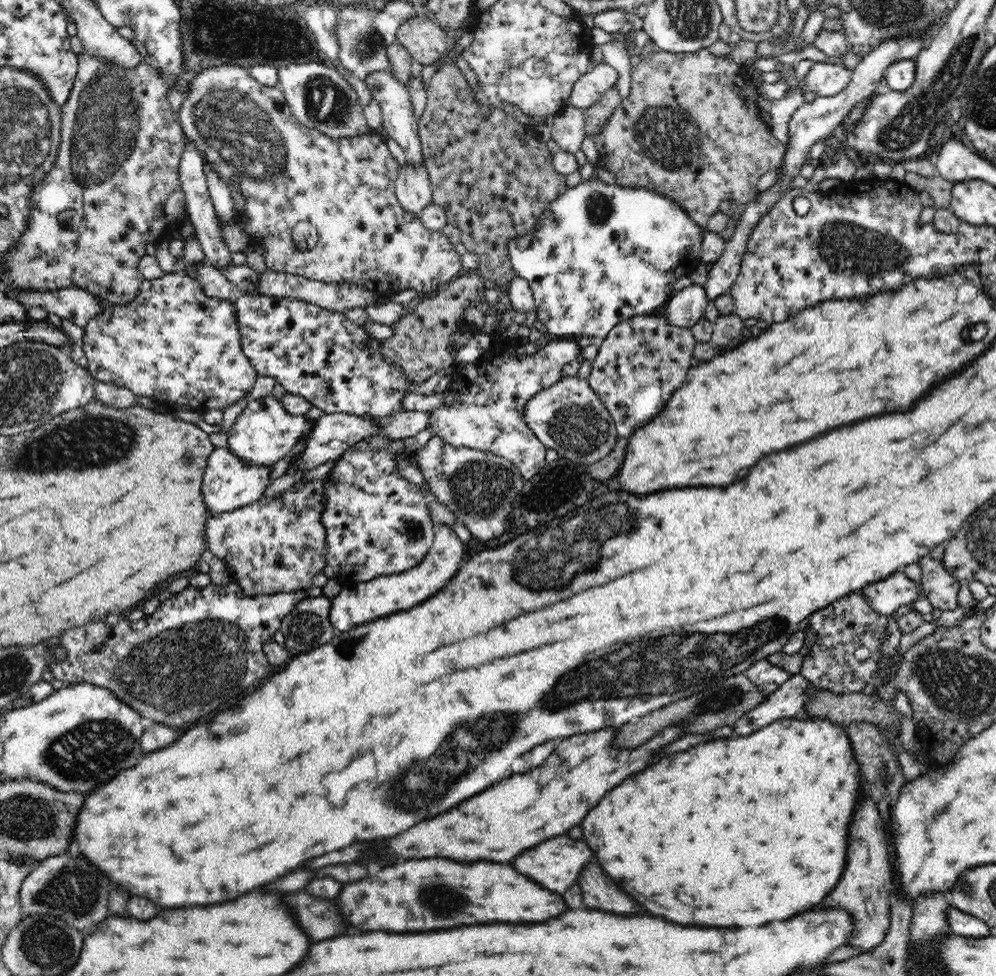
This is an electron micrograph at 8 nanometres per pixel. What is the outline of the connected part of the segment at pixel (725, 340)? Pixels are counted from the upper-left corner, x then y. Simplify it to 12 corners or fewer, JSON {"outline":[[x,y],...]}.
{"outline":[[709,301],[704,316],[714,323],[711,344],[736,342],[744,328],[735,312],[720,315]]}

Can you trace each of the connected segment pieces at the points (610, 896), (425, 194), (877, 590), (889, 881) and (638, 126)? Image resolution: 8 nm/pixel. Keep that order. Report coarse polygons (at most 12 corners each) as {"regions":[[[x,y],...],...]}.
{"regions":[[[600,866],[578,878],[590,908],[636,914],[640,906]],[[425,163],[400,167],[395,195],[417,215],[433,202]],[[896,571],[860,592],[888,616],[915,607],[923,588]],[[864,792],[846,870],[826,906],[854,921],[866,954],[890,926],[893,876],[884,822]],[[647,53],[593,138],[708,231],[785,145],[750,66]]]}

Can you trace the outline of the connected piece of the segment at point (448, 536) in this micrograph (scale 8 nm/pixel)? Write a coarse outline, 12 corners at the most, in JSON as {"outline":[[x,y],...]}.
{"outline":[[446,524],[423,561],[343,589],[339,633],[408,610],[442,590],[465,545]]}

